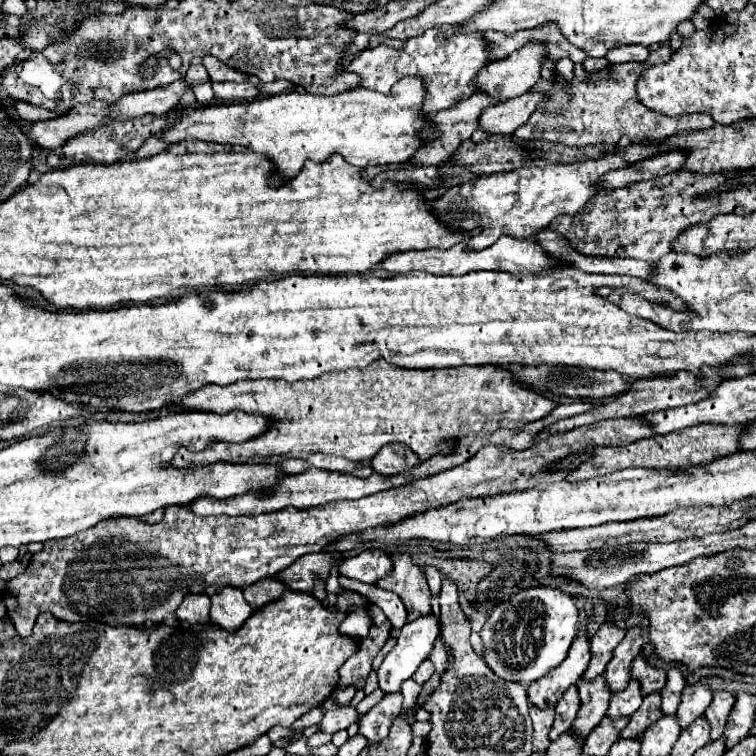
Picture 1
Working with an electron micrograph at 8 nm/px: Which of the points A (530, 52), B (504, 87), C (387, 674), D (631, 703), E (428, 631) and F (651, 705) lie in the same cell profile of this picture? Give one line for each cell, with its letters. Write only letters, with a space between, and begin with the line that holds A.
A B
C E
D
F

